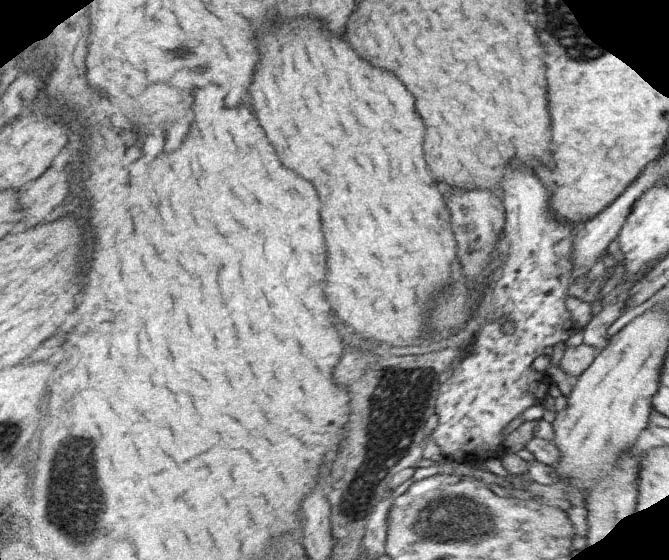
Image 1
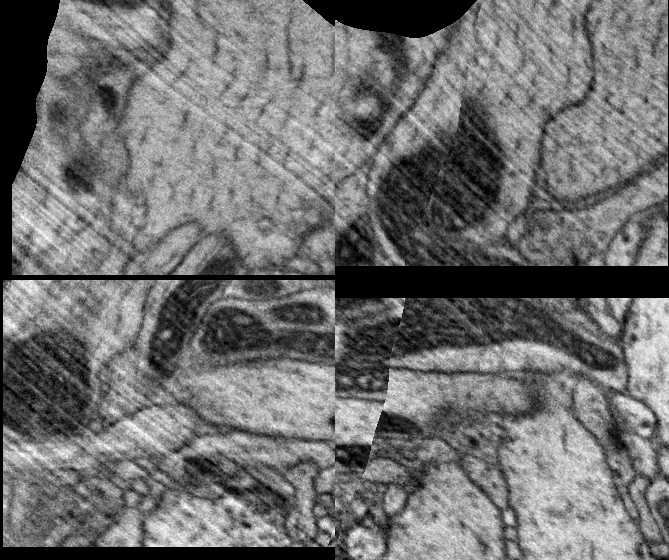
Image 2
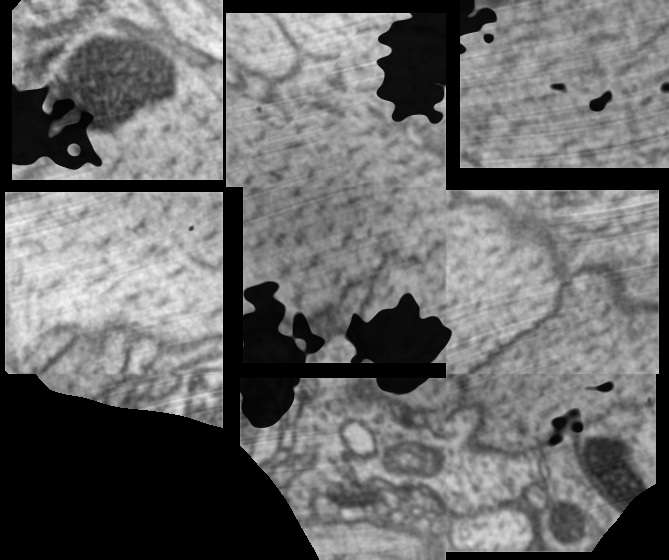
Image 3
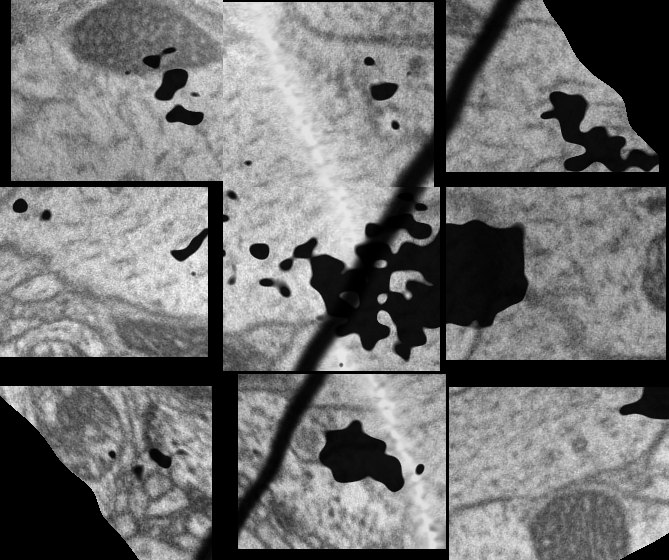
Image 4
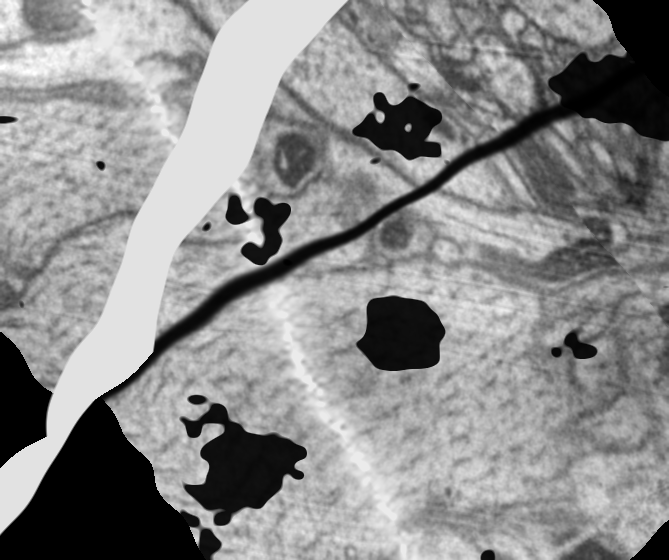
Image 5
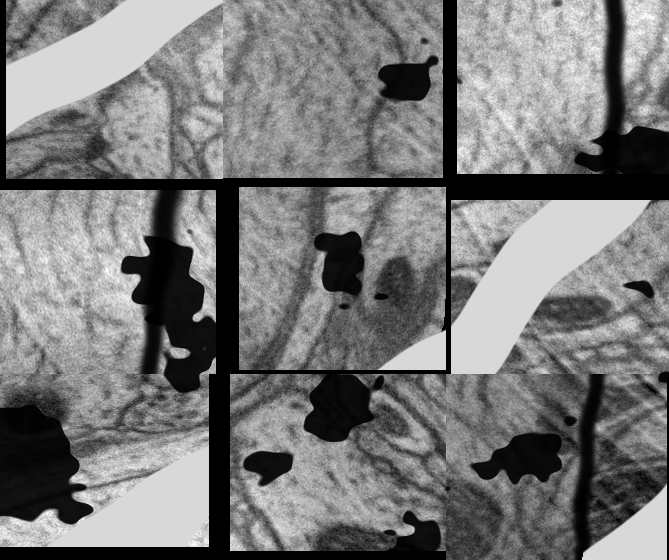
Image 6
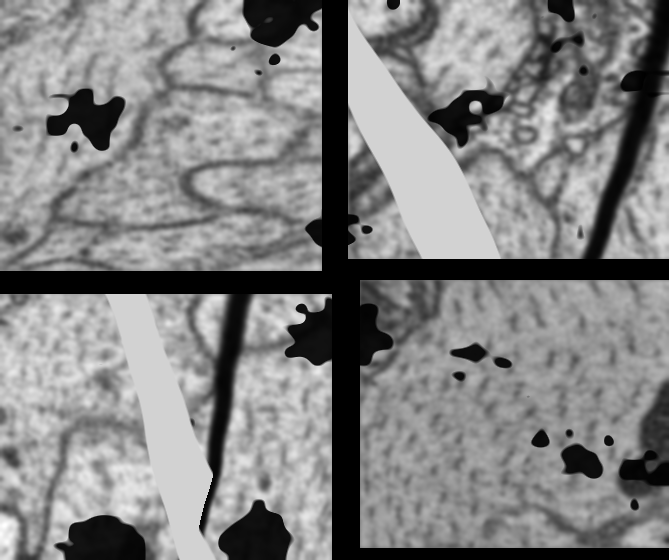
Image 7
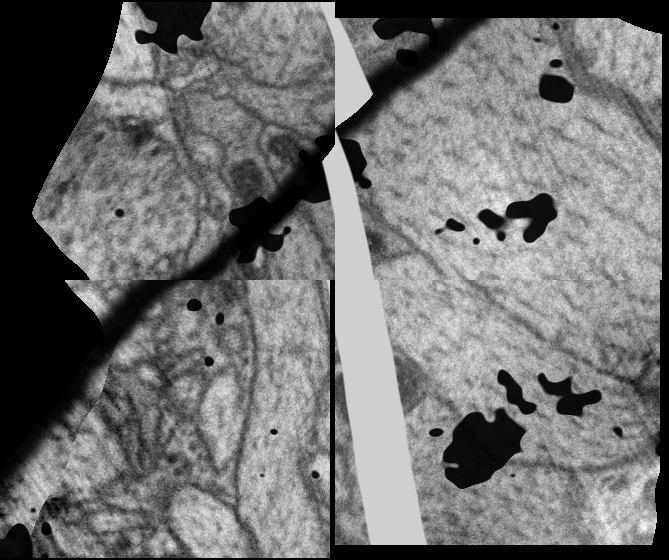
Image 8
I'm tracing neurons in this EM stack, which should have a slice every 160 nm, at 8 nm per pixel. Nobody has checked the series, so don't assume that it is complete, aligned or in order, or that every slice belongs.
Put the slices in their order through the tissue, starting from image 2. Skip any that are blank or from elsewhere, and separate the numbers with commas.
2, 6, 5, 8, 1, 4, 3, 7

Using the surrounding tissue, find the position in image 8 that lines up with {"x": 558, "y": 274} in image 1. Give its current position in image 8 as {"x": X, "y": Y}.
{"x": 221, "y": 425}

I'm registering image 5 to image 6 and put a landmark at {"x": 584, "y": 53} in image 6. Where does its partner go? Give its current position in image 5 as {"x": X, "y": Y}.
{"x": 414, "y": 379}

